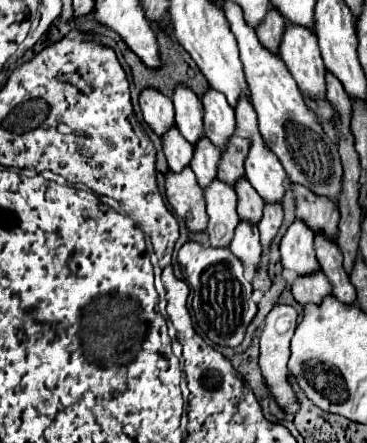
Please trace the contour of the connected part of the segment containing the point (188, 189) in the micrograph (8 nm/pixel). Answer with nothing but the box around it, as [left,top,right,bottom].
[165,167,207,231]

